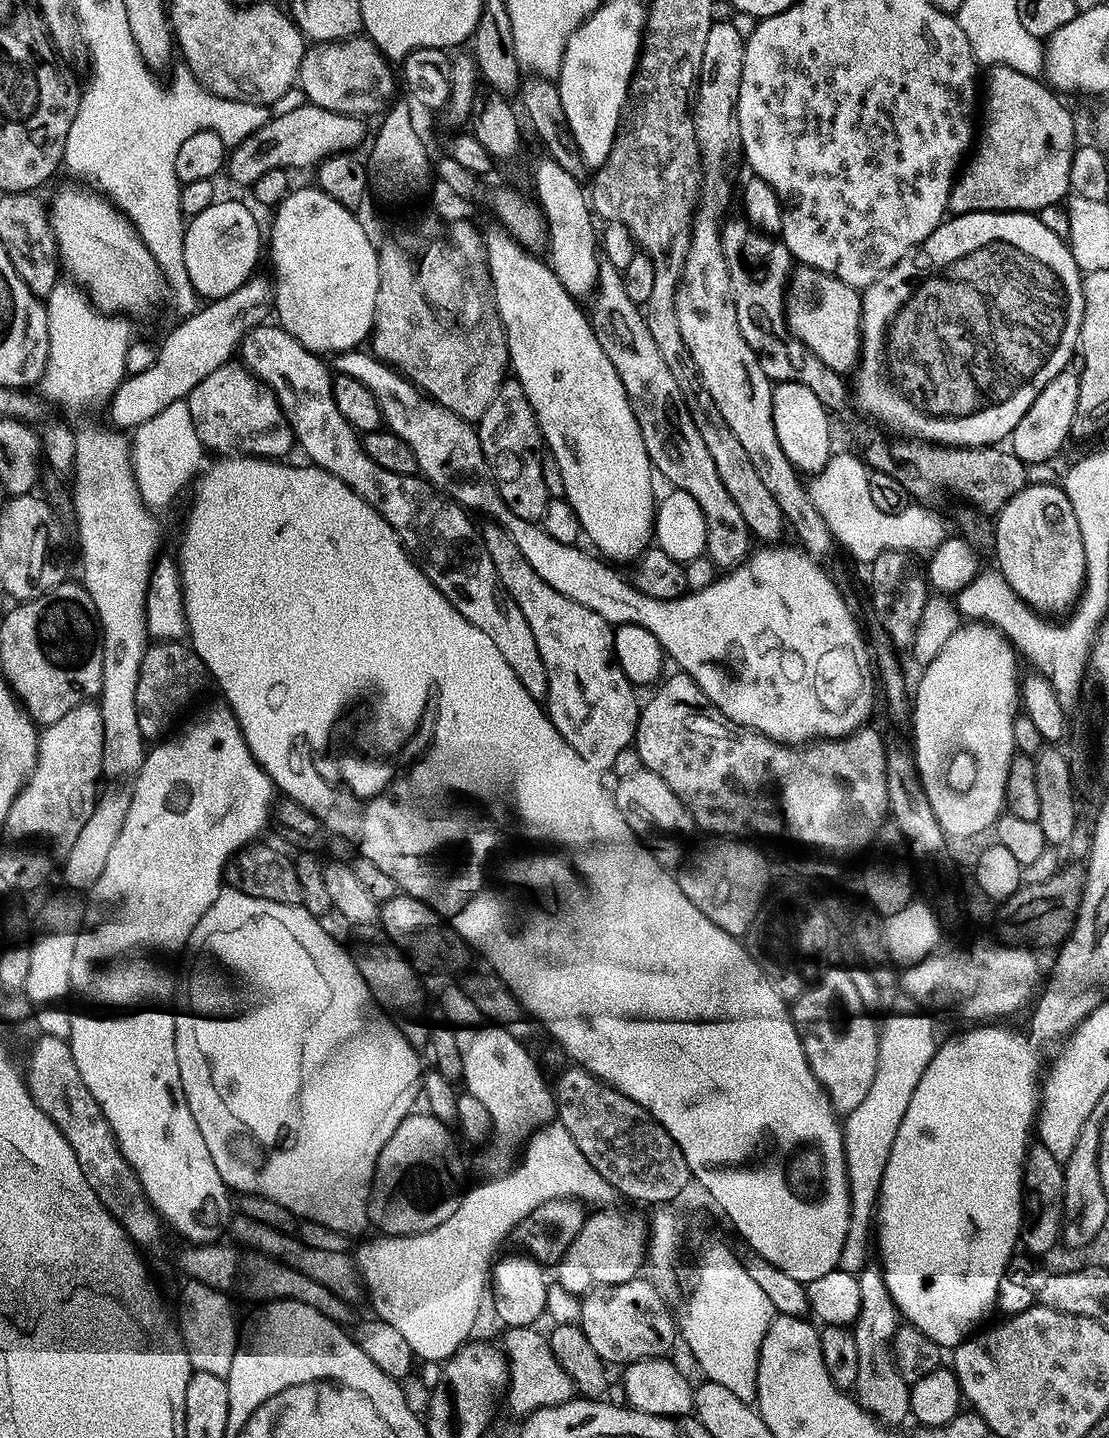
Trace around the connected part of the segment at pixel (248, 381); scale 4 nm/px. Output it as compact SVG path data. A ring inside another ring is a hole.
M229 362L218 370L214 370L186 398L186 403L196 433L205 449L213 448L216 454L247 454L261 458L284 458L291 448L294 448L292 428L288 425L284 411L276 401L276 395L269 390L258 377L252 375L247 367L240 362Z

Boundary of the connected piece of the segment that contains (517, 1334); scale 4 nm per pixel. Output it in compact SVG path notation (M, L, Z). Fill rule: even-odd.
M535 1327L508 1328L508 1337L502 1341L508 1358L506 1400L508 1396L509 1410L517 1412L520 1418L527 1417L528 1413L537 1412L546 1406L564 1404L574 1396L570 1374L560 1365L559 1358L548 1345L547 1335L543 1331L536 1331Z

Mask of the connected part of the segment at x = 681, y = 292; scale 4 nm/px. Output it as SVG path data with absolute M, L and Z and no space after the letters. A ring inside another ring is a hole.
M717 19L710 26L710 34L706 38L706 50L702 53L702 70L700 84L696 88L696 102L694 115L696 117L696 137L700 147L700 166L702 169L702 183L700 186L700 203L696 210L696 219L692 221L692 241L688 257L684 263L684 272L680 275L680 286L676 290L676 313L678 326L682 329L682 338L694 358L696 368L700 372L700 383L708 397L722 410L722 418L726 418L726 426L734 430L734 438L742 442L742 450L750 454L750 462L758 470L766 490L774 494L774 500L784 514L789 529L796 531L799 547L811 552L817 558L834 547L834 539L826 519L815 509L814 503L808 497L805 481L801 473L786 456L775 434L774 414L772 413L772 391L774 381L762 374L762 366L758 366L758 358L750 346L746 346L746 338L742 338L742 330L738 330L738 318L734 310L734 298L730 286L730 270L722 250L720 230L725 219L724 211L728 208L728 196L732 190L728 181L728 163L732 155L737 155L740 148L740 131L736 117L736 103L738 102L738 86L742 82L742 62L744 61L745 33L739 32L728 20Z

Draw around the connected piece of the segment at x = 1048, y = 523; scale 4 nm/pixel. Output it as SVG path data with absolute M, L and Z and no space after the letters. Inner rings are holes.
M1059 487L1038 488L1013 501L999 517L995 563L1029 608L1040 614L1067 613L1079 601L1085 585L1081 527L1074 507Z

